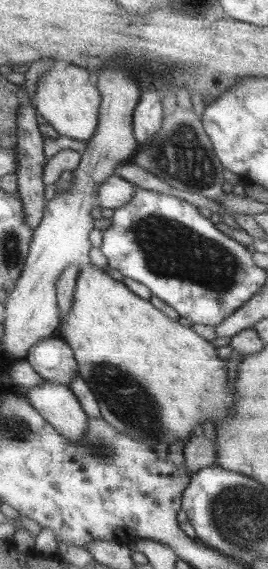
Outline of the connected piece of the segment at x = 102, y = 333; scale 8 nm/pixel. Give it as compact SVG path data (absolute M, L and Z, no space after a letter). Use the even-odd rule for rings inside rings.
M91 264L81 267L70 310L60 320L57 336L72 349L78 375L96 398L100 417L118 433L155 450L158 443L167 447L172 443L185 444L193 428L200 423L214 421L211 426L217 427L218 421L221 423L226 419L232 405L233 385L225 379L226 360L218 357L216 347L192 327L173 321L148 300L132 293L118 276L108 270Z

